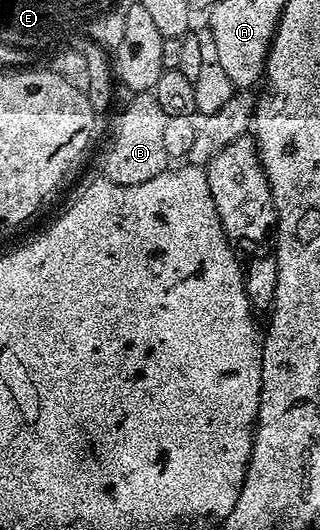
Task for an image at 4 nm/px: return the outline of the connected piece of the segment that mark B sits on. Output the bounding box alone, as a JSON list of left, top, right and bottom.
[102,91,169,186]

